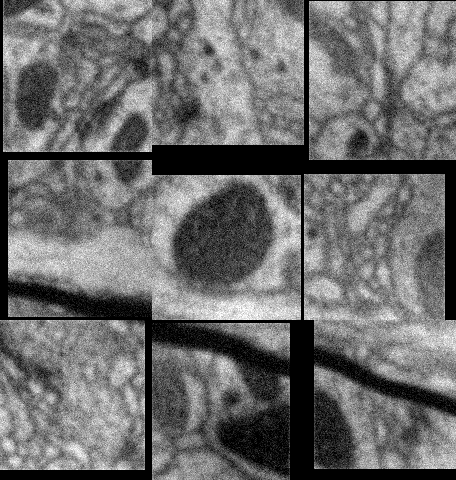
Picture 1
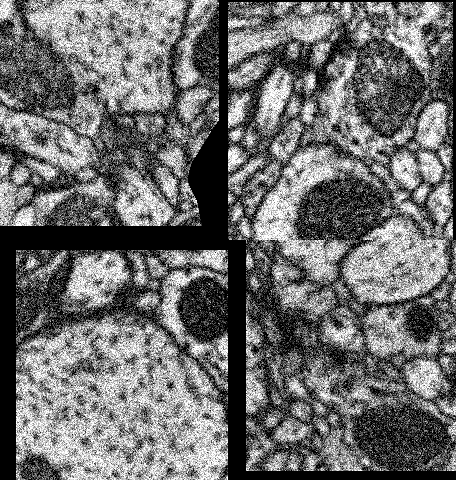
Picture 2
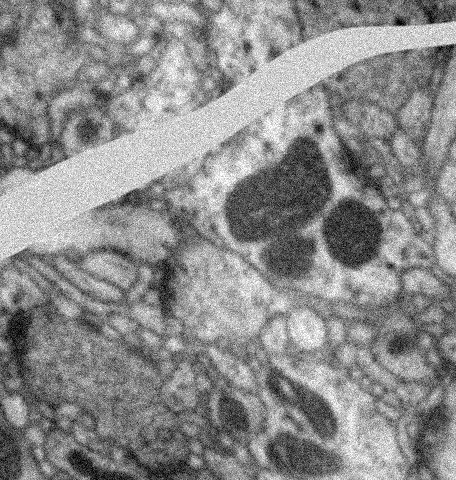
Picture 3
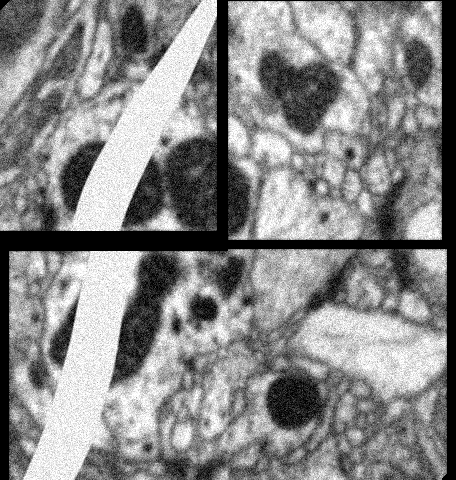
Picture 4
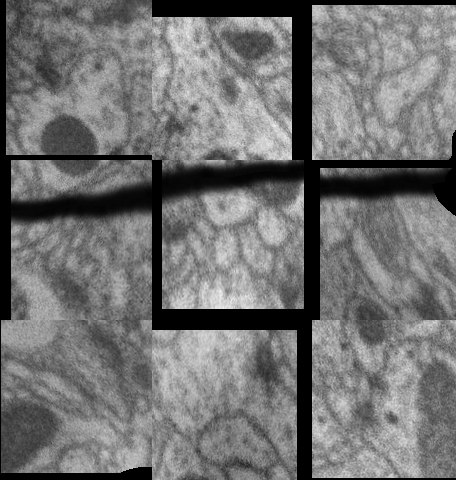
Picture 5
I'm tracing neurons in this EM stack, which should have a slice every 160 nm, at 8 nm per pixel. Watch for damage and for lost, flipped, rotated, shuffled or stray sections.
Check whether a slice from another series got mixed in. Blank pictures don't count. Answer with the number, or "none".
2

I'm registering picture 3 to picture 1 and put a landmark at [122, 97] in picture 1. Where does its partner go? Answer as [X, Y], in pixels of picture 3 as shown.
[179, 63]

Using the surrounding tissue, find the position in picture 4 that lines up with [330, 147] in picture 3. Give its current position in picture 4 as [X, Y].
[77, 261]

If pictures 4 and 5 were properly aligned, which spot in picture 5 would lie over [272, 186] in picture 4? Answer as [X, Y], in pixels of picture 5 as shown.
[224, 205]

